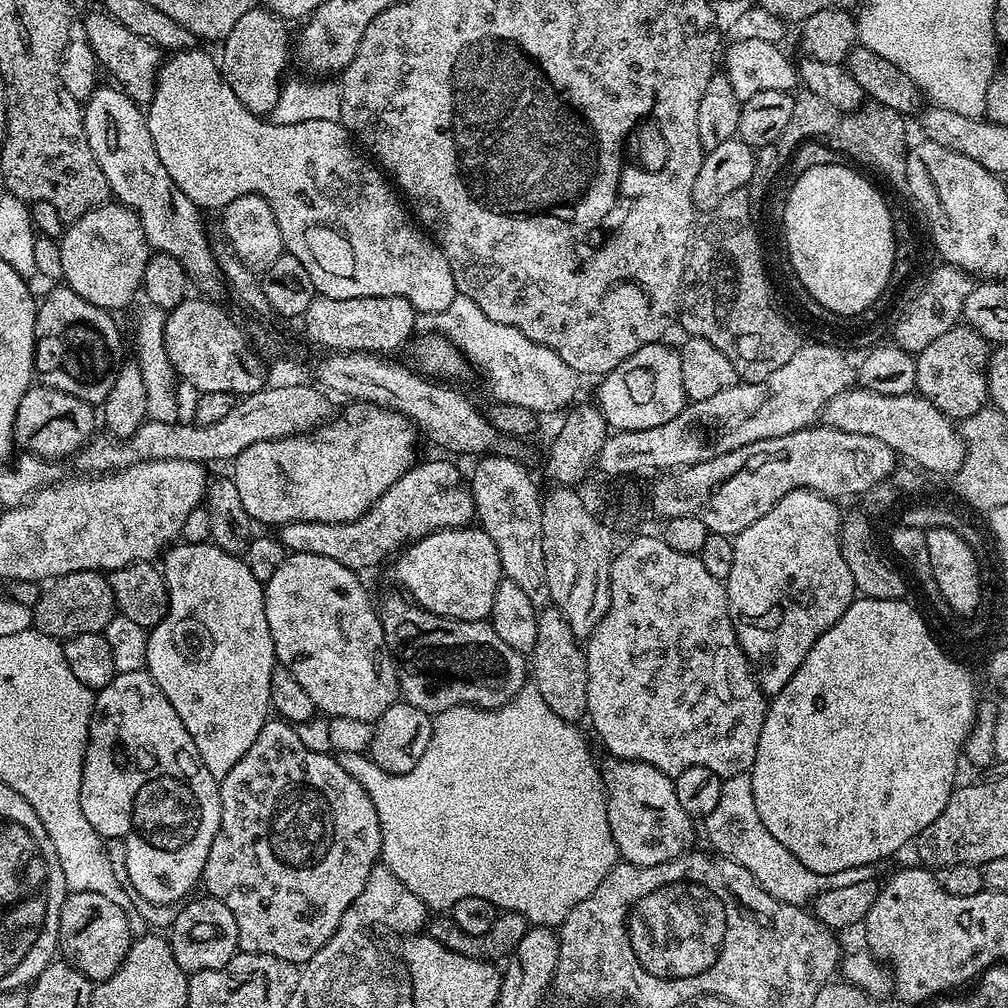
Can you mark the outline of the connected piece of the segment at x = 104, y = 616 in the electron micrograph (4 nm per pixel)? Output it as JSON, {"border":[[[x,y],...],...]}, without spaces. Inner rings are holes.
{"border":[[[75,572],[56,577],[43,589],[41,598],[30,609],[30,620],[35,631],[63,642],[69,636],[103,633],[115,612],[116,603],[107,579],[99,572]]]}

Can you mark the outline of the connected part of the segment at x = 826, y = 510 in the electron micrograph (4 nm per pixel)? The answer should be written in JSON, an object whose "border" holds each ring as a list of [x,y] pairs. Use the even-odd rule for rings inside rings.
{"border":[[[797,488],[733,539],[734,566],[726,582],[728,609],[765,697],[780,693],[814,642],[834,627],[857,599],[854,577],[840,549],[842,512],[835,506],[825,496]]]}

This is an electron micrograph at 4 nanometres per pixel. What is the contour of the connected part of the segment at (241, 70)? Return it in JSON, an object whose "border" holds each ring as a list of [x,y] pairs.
{"border":[[[254,6],[246,14],[242,14],[238,22],[234,22],[234,30],[230,30],[230,34],[222,41],[224,53],[218,56],[220,71],[224,73],[224,81],[230,86],[230,90],[234,90],[234,94],[238,94],[238,102],[242,102],[246,110],[250,110],[261,118],[267,117],[267,112],[274,111],[279,104],[280,107],[282,104],[280,75],[288,64],[288,32],[284,28],[287,28],[285,21],[279,16],[275,16],[263,7]]]}

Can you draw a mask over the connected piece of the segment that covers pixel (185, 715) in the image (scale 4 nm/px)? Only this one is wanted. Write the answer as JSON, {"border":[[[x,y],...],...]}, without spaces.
{"border":[[[211,542],[203,544],[173,543],[163,553],[163,560],[162,575],[168,591],[168,610],[148,632],[148,645],[144,651],[146,671],[152,675],[154,682],[162,690],[162,694],[166,694],[166,698],[170,702],[170,706],[174,706],[178,718],[182,718],[182,726],[186,726],[186,734],[190,734],[196,747],[196,755],[200,757],[206,770],[210,770],[210,774],[219,782],[224,779],[226,774],[230,774],[234,762],[238,762],[242,758],[242,754],[246,754],[246,750],[254,744],[258,730],[262,730],[263,724],[270,718],[272,706],[270,702],[270,674],[278,667],[278,661],[274,650],[274,638],[270,638],[270,626],[266,622],[264,584],[260,583],[258,578],[254,578],[240,556],[231,556],[226,550],[222,550]]]}

